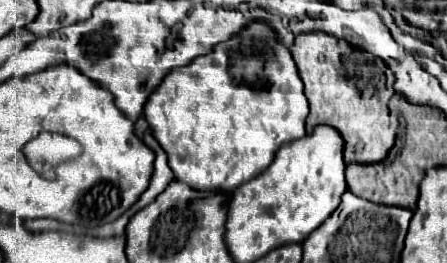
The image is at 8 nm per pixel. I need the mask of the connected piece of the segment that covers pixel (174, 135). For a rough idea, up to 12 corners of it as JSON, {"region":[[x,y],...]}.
{"region":[[260,21],[144,105],[174,177],[232,193],[304,137],[290,51]]}

